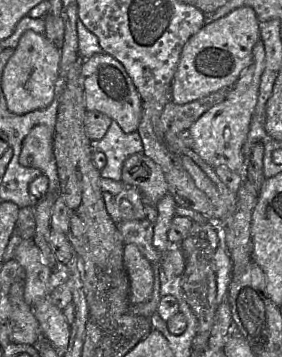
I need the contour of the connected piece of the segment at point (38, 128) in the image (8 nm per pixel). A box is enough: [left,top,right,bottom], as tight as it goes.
[19,125,54,170]

